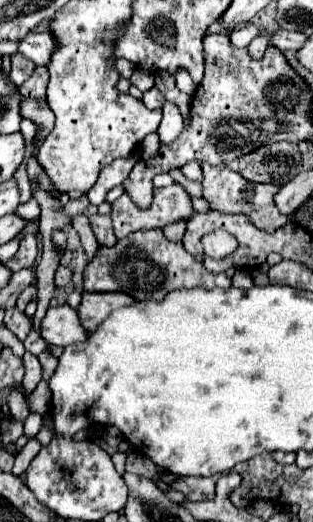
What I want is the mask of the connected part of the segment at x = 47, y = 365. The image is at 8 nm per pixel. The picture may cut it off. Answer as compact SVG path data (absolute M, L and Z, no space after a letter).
M46 349L44 353L38 355L38 359L40 359L40 363L42 363L42 379L48 381L48 379L52 377L52 373L56 371L56 367L58 367L58 357L54 357L52 351Z

